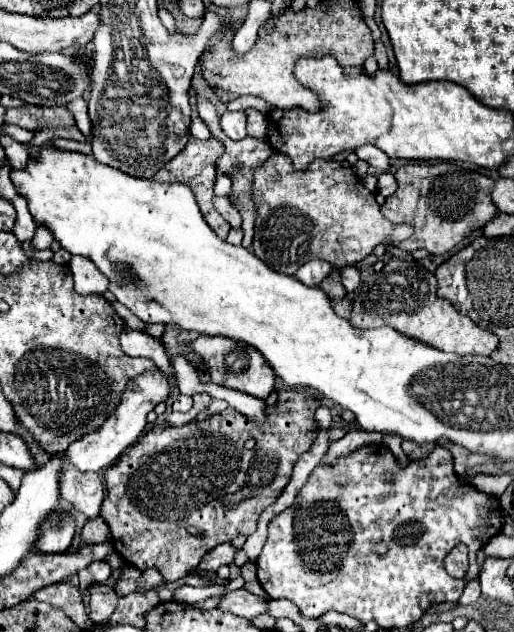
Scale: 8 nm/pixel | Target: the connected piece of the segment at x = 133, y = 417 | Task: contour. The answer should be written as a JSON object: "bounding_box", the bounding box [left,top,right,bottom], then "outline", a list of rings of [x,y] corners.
{"bounding_box":[66,369,170,471],"outline":[[[152,369],[148,373],[142,373],[140,377],[134,377],[132,381],[128,381],[118,407],[112,411],[112,417],[108,417],[108,421],[100,429],[80,437],[80,441],[74,441],[66,451],[66,461],[72,463],[74,467],[86,469],[86,471],[88,469],[104,469],[104,467],[112,465],[116,457],[120,457],[132,443],[138,441],[140,433],[146,427],[146,415],[158,403],[166,401],[168,395],[170,395],[168,377],[160,369]]]}

